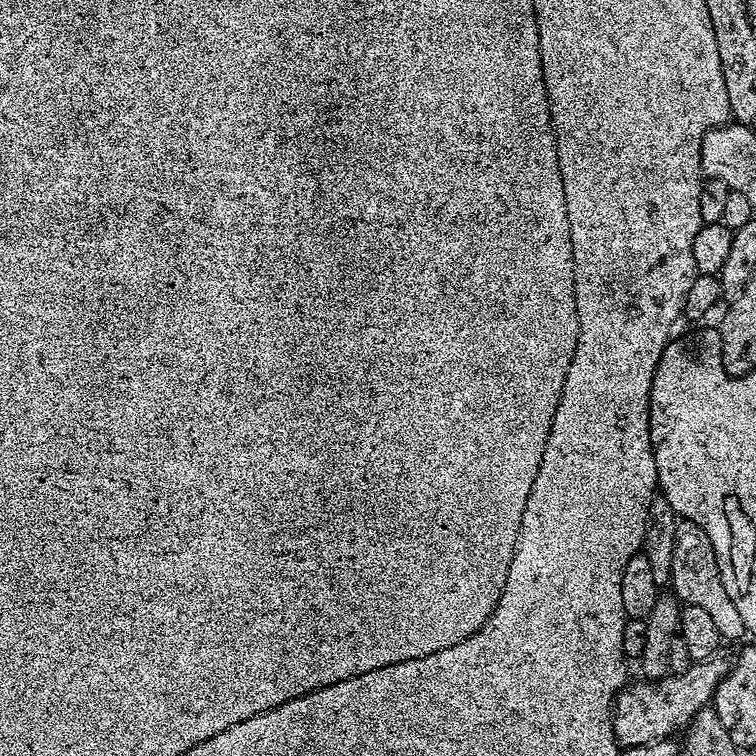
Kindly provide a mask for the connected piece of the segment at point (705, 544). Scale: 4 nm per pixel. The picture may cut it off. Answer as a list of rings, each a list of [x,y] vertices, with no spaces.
[[[681,519],[677,523],[670,575],[672,575],[673,588],[671,591],[684,604],[702,606],[702,610],[707,610],[710,618],[714,618],[714,622],[717,623],[720,635],[725,641],[740,640],[746,636],[748,627],[746,622],[742,622],[742,614],[738,614],[738,606],[734,606],[734,598],[730,598],[730,594],[726,594],[726,586],[722,582],[714,546],[710,542],[706,530],[702,530],[702,526],[685,519]]]

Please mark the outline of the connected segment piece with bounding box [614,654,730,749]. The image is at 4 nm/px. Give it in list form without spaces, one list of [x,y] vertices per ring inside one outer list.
[[[717,654],[711,660],[693,663],[692,668],[686,670],[685,673],[665,676],[664,679],[655,682],[629,683],[624,691],[617,696],[614,709],[616,740],[620,743],[621,749],[646,746],[659,740],[675,737],[677,735],[675,732],[681,731],[680,733],[683,733],[697,714],[713,703],[716,691],[728,679],[730,664],[727,664],[722,657],[723,655]]]

